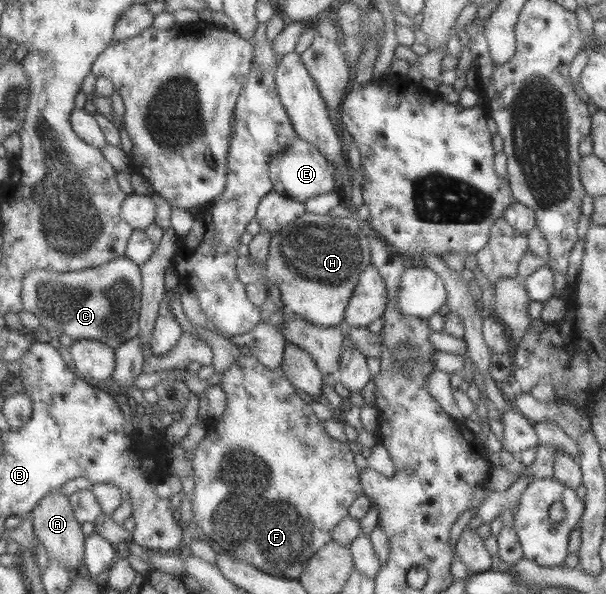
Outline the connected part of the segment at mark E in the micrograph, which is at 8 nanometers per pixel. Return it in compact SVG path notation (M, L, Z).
M300 135L287 151L279 153L273 159L271 179L275 183L274 191L287 194L289 197L304 202L337 189L337 169L335 169L335 164L321 149L315 147Z

